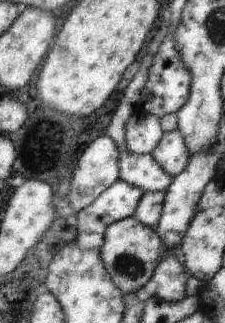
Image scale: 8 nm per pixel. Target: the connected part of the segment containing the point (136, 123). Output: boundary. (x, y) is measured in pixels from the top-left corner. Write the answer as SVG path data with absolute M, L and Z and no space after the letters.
M139 108L128 118L126 126L126 146L130 153L151 154L162 139L164 130L160 120Z

